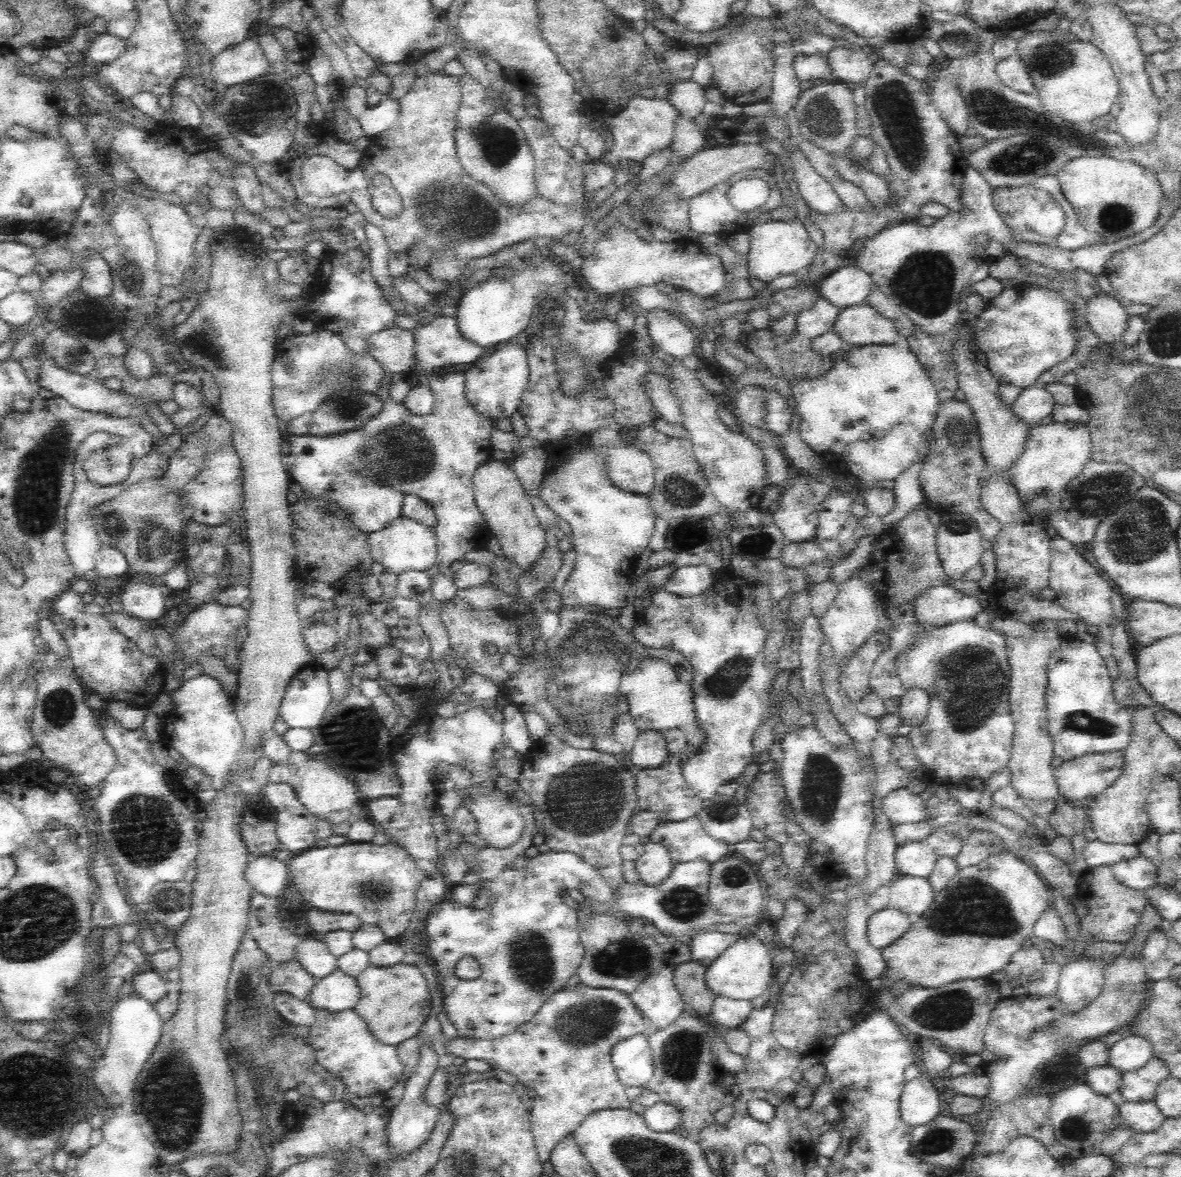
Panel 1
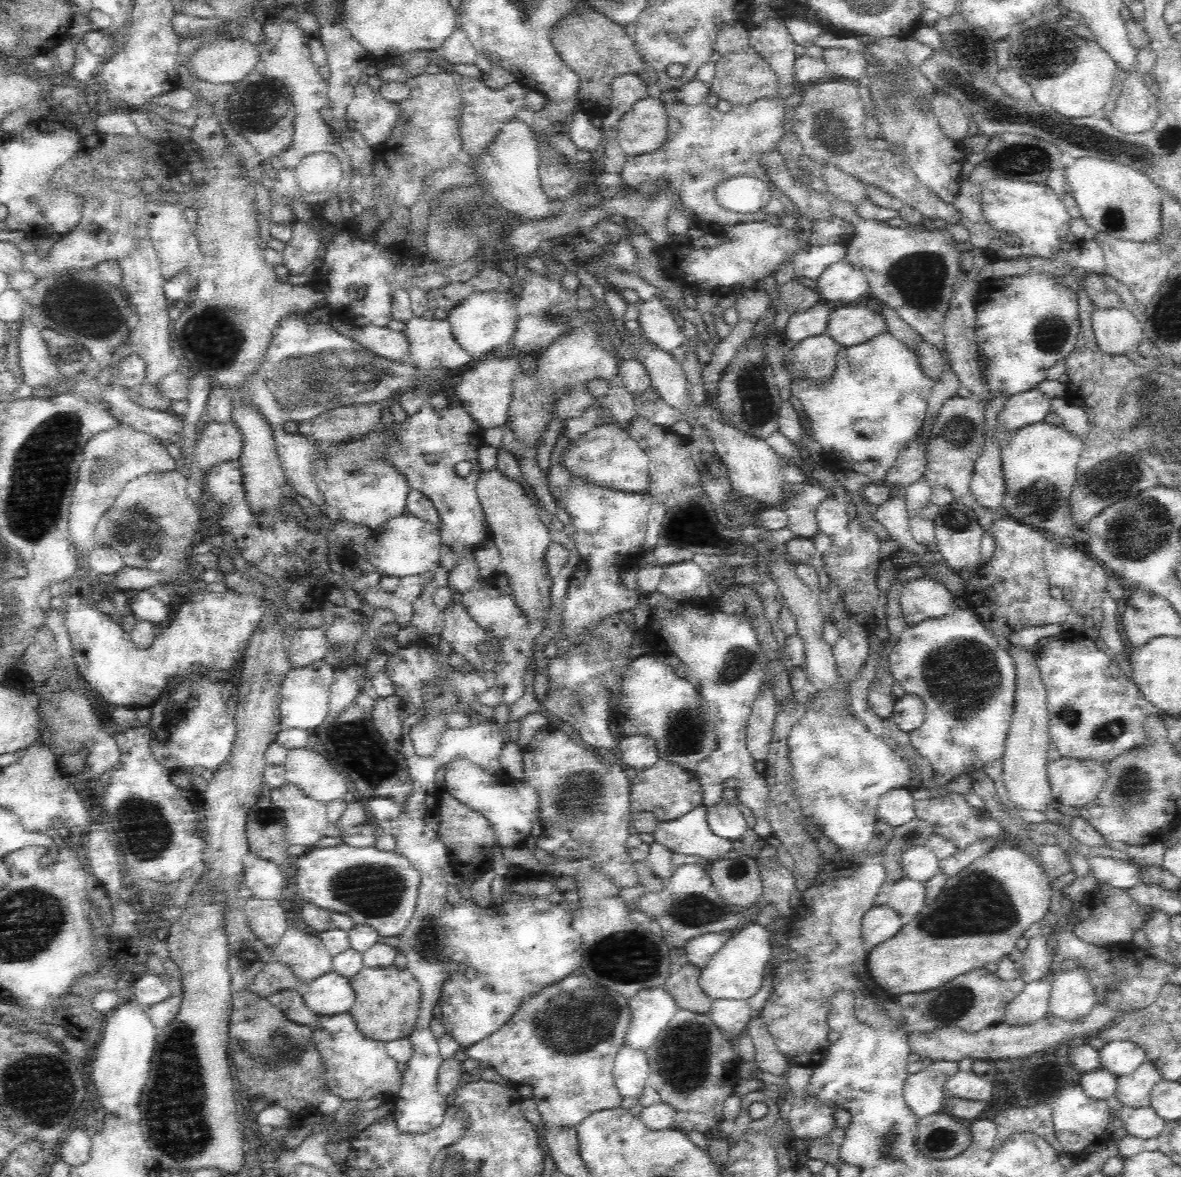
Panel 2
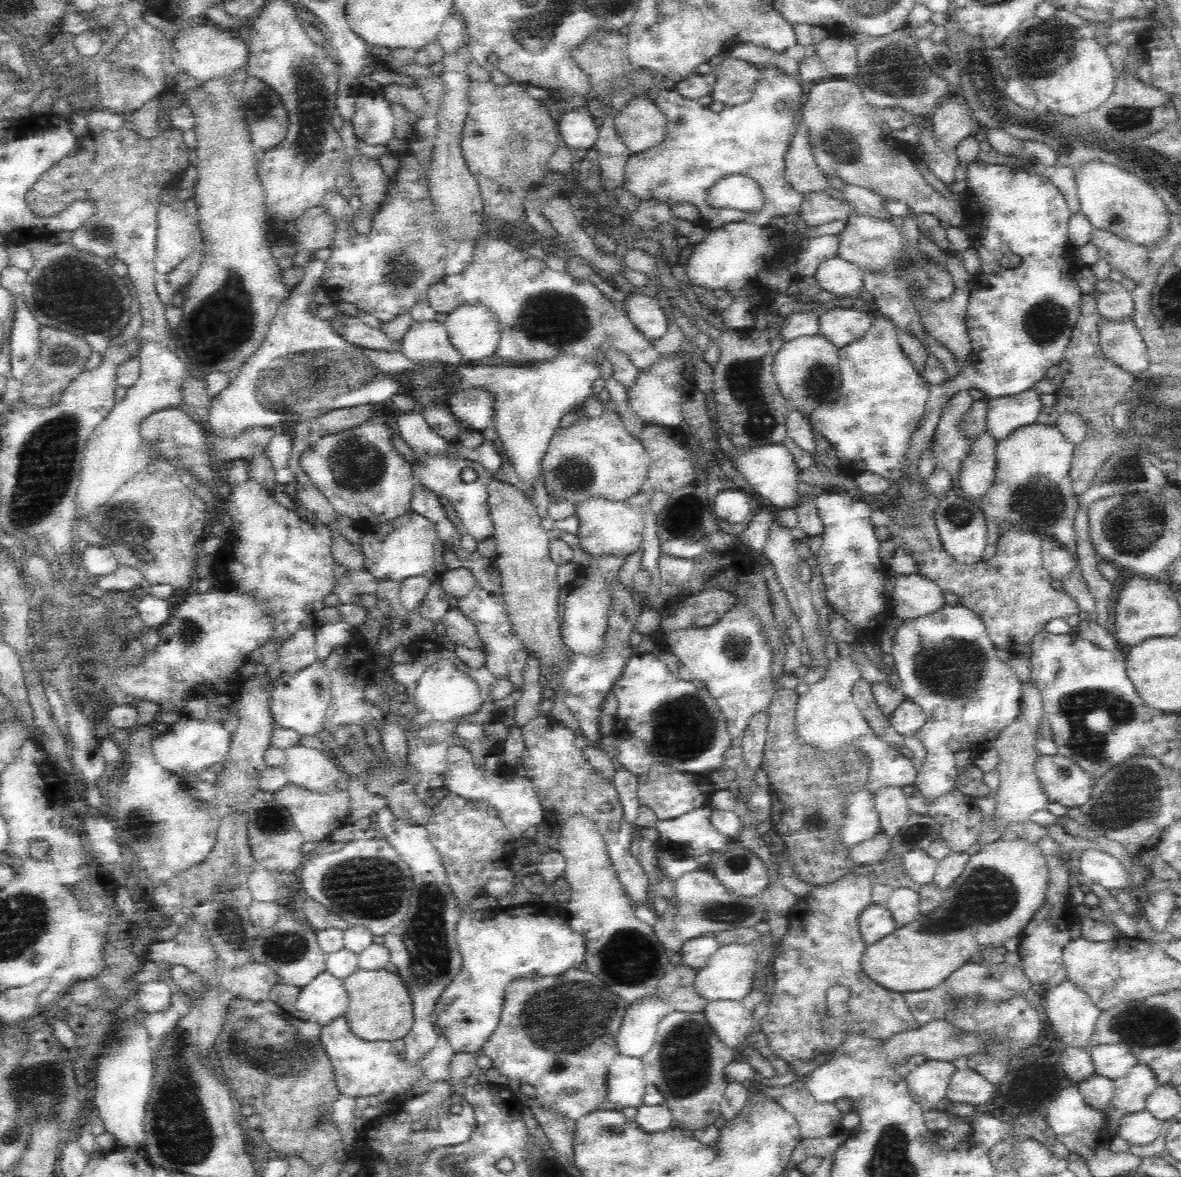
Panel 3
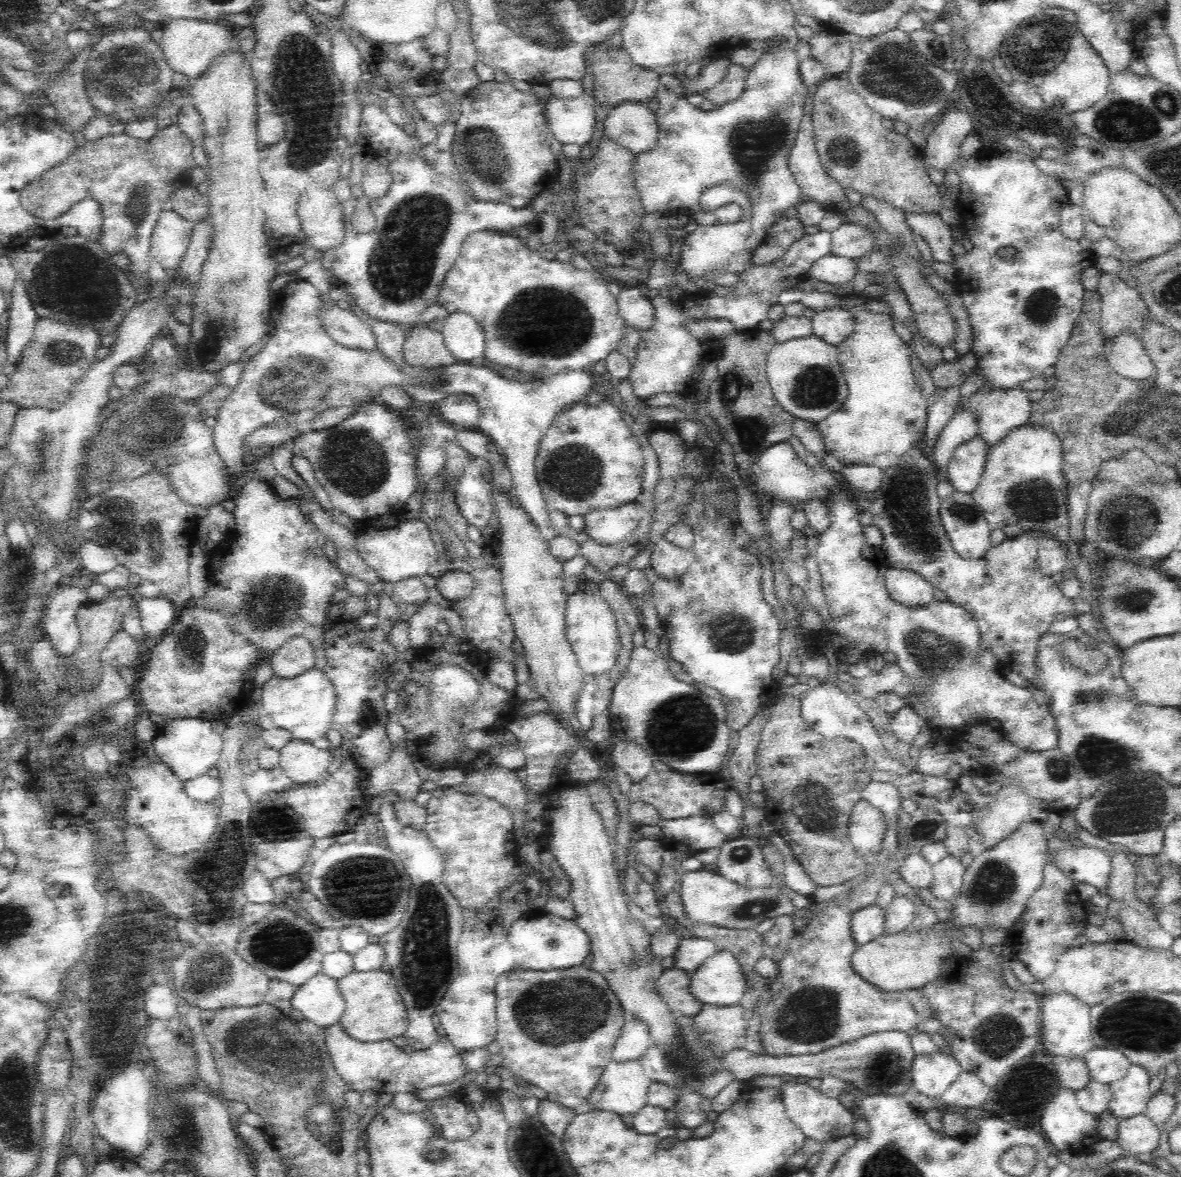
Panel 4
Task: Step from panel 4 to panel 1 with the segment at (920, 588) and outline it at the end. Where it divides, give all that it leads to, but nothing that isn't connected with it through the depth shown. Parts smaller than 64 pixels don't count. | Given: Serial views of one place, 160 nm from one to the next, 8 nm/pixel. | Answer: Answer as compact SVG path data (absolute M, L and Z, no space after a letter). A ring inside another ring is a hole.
M953 583L926 588L914 600L916 620L928 626L944 626L960 620L974 619L983 608L978 598L963 594Z

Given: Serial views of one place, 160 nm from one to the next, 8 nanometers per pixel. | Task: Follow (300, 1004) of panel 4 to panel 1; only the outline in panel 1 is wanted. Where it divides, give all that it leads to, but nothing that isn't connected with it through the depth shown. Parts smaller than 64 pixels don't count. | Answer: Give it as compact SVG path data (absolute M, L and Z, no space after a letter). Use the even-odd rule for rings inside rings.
M336 967L329 976L316 980L316 984L312 987L310 994L308 994L308 1002L313 1007L318 1007L330 1012L340 1012L348 1009L354 1009L359 1000L360 987L352 976L347 976Z

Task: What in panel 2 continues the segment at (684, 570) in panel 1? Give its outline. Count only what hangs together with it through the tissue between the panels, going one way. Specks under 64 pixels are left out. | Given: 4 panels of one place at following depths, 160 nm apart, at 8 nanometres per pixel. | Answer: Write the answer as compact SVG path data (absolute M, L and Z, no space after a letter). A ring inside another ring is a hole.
M692 560L665 564L657 590L668 599L677 601L696 595L696 588L707 578L707 574Z

